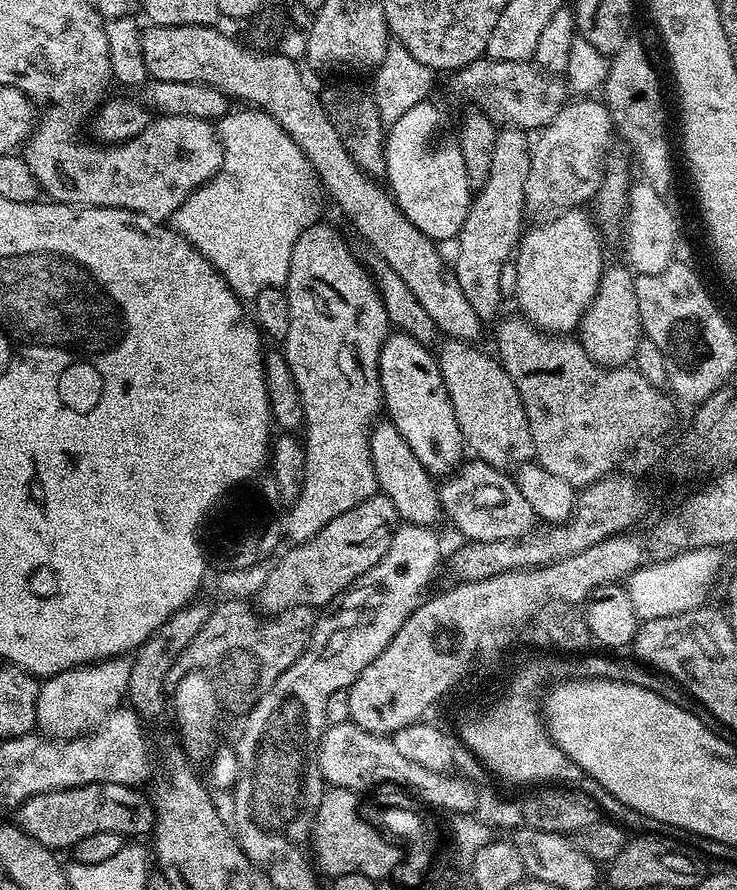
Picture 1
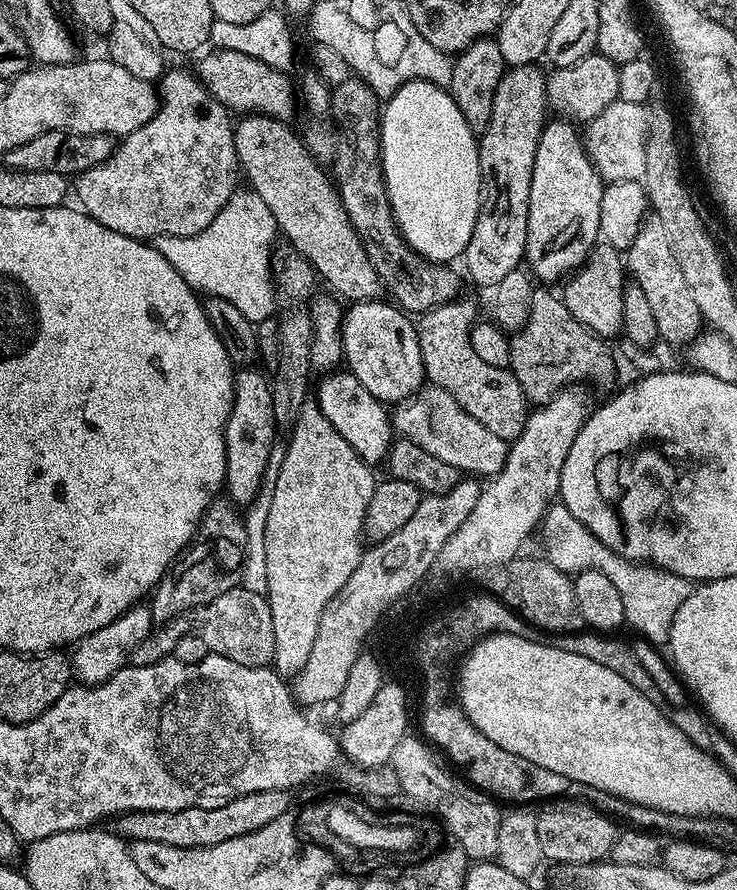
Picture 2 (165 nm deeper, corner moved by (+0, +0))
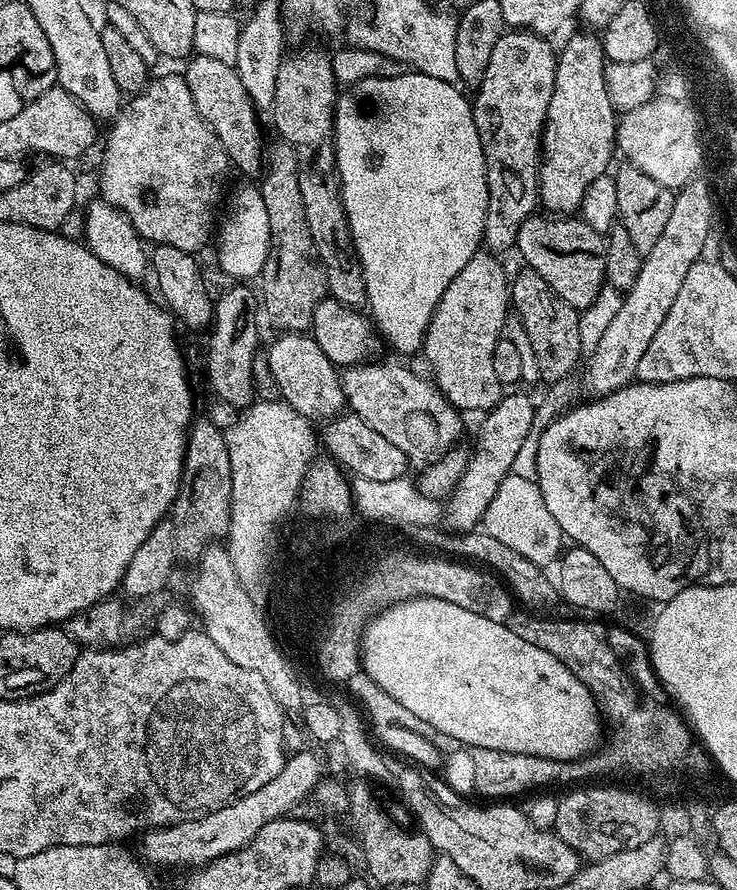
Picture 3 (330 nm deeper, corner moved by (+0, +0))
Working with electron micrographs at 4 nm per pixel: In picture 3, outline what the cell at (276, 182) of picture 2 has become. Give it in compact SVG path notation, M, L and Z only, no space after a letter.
M193 55L187 64L188 69L183 69L182 75L190 86L198 114L206 126L210 126L218 142L222 142L235 171L237 168L248 176L259 177L266 164L266 143L260 133L260 120L256 117L258 109L252 103L250 94L246 94L246 86L242 86L242 78L238 78L235 67L226 62L218 62L218 58L198 55Z

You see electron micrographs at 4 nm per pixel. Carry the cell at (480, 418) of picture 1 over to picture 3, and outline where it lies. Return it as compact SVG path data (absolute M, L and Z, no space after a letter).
M488 250L473 254L470 262L458 270L454 282L446 286L446 294L442 294L424 335L422 355L432 367L431 379L444 397L464 414L491 412L506 392L505 385L498 382L494 371L494 346L505 335L505 323L510 316L510 276L504 273L500 260L499 255Z

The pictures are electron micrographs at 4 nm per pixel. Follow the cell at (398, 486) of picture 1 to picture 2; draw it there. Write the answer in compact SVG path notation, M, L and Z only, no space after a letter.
M332 370L320 385L314 388L314 403L326 414L330 426L354 446L356 453L360 455L369 466L383 465L388 455L388 449L394 443L394 429L392 417L385 401L374 398L358 378L354 378L347 370Z

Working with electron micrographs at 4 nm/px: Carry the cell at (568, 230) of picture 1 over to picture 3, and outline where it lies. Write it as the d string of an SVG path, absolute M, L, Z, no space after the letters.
M580 30L577 36L570 37L556 57L554 94L550 94L540 142L538 200L560 218L579 213L582 198L586 190L590 190L590 182L609 171L608 163L617 151L618 113L610 102L605 63L601 37L588 30Z

